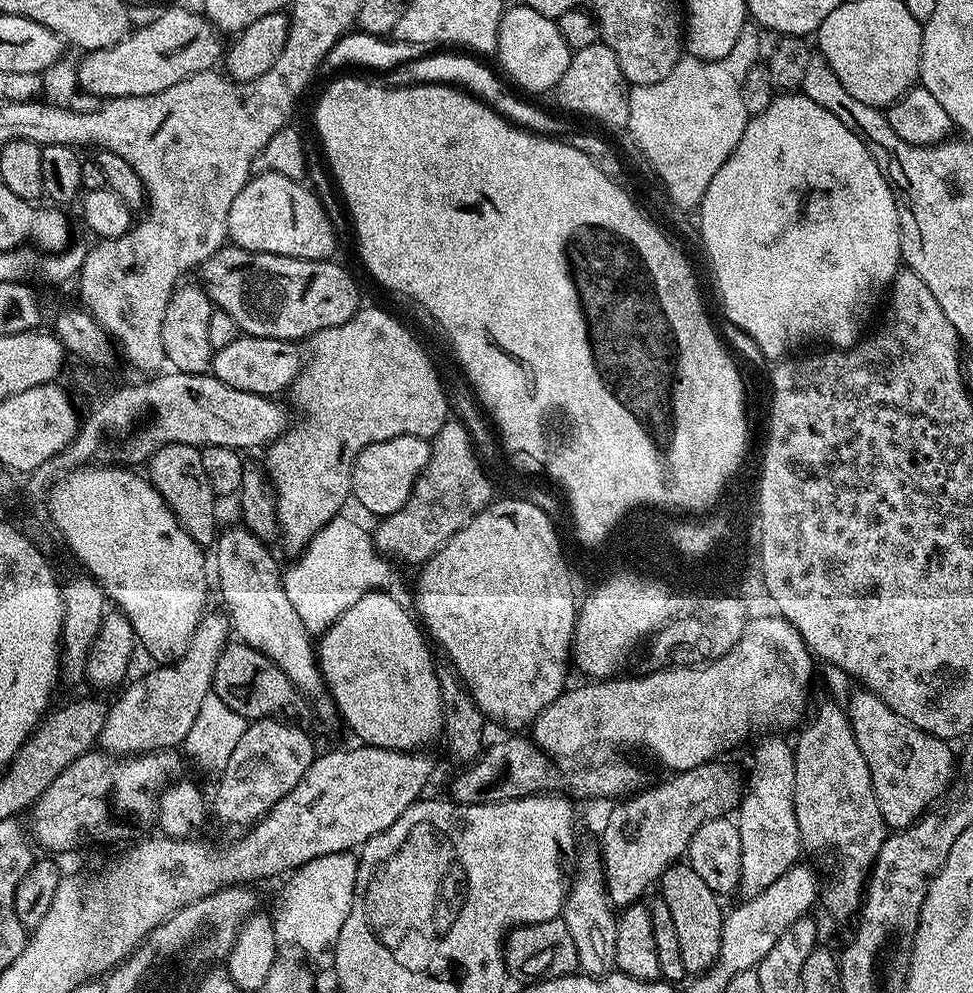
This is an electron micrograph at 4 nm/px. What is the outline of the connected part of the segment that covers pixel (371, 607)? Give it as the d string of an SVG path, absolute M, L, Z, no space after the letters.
M377 590L364 596L323 632L318 640L320 672L324 675L329 695L336 703L339 719L348 723L349 730L360 739L357 741L373 748L415 752L427 749L424 747L436 735L441 735L444 711L440 683L436 677L436 664L432 660L433 649L421 625L414 619L413 613L408 613L390 593L388 590Z

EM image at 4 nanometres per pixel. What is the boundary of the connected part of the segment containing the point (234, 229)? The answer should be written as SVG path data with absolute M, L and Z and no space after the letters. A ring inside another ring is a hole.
M262 172L242 186L244 198L234 198L228 219L228 240L251 252L303 260L326 260L336 248L336 232L324 204L299 180Z

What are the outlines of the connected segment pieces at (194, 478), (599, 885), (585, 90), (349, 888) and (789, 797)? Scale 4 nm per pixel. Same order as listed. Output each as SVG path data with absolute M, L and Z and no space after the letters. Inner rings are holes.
M168 443L160 447L146 464L147 476L167 502L168 508L180 520L181 526L201 546L215 543L218 532L216 528L216 495L210 480L203 469L199 448L186 443Z
M592 850L580 860L576 877L571 877L567 896L564 897L562 918L570 938L574 938L576 963L579 971L586 976L606 976L616 968L616 922L617 913L608 899L608 887L604 884L604 866L599 851Z
M597 42L585 48L575 49L572 61L562 74L560 83L554 89L554 97L568 112L577 112L580 116L589 116L608 128L627 129L630 106L628 93L630 85L625 80L614 50L603 42Z
M339 852L311 859L287 875L270 910L277 947L294 948L312 956L329 953L335 947L353 906L358 864L353 853Z
M765 735L765 740L753 750L752 781L747 781L734 820L742 842L739 891L745 897L757 896L766 886L774 886L782 874L796 867L802 856L798 818L794 814L796 754L793 745L780 736L783 735Z

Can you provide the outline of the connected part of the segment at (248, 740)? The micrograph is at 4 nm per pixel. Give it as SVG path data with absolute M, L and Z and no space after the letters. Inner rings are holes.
M284 718L271 720L253 720L247 725L234 746L234 754L219 773L220 785L216 788L216 801L211 801L210 808L224 824L232 828L247 830L271 810L279 800L286 798L302 774L310 770L313 760L318 755L318 748L299 728Z

